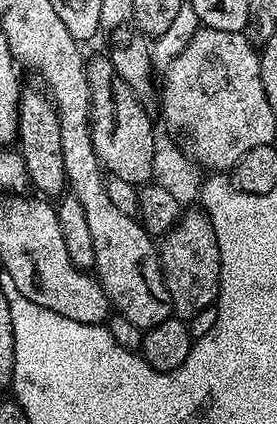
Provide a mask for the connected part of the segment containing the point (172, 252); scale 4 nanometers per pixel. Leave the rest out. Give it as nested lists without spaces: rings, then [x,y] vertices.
[[[184,211],[178,222],[167,231],[167,235],[162,237],[158,249],[165,286],[171,295],[171,306],[178,319],[189,322],[198,312],[212,307],[218,301],[221,254],[217,246],[217,234],[213,234],[211,219],[206,212]]]

